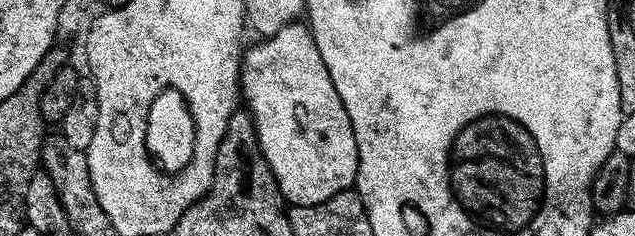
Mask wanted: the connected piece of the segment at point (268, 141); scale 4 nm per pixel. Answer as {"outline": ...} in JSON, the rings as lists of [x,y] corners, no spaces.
{"outline":[[[296,22],[287,24],[276,34],[261,39],[246,37],[241,43],[241,54],[238,57],[238,98],[239,110],[245,113],[249,120],[248,127],[253,135],[253,147],[259,152],[263,160],[263,168],[267,168],[267,176],[271,176],[273,186],[277,190],[277,195],[288,205],[313,209],[322,206],[326,202],[335,200],[340,194],[346,193],[347,189],[356,187],[361,180],[361,163],[358,156],[358,146],[355,140],[354,130],[351,128],[350,117],[343,108],[339,96],[335,92],[335,84],[331,84],[331,76],[327,76],[327,68],[323,68],[323,60],[319,56],[319,48],[315,48],[315,40],[311,36],[309,27],[304,23]]]}

